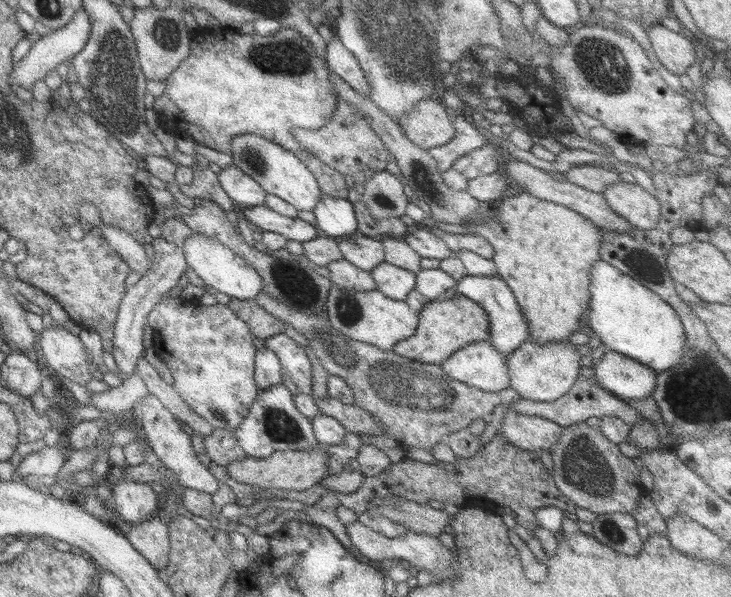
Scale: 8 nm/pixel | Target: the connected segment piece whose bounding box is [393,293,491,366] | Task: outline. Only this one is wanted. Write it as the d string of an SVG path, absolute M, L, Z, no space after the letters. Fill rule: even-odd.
M456 293L452 300L440 298L430 301L418 313L418 326L415 333L397 342L393 351L404 358L409 358L423 363L441 364L450 358L457 350L468 346L472 342L490 340L489 321L486 312L468 298Z

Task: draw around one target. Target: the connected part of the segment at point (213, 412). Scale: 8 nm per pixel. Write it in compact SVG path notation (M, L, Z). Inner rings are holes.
M168 293L149 313L146 325L150 326L154 330L154 342L153 347L155 353L160 360L163 360L173 378L174 383L172 386L178 391L178 394L184 399L184 402L196 413L200 415L206 422L209 422L215 429L226 429L231 432L238 428L238 425L242 422L242 419L248 414L250 405L254 402L254 399L259 393L259 388L255 383L254 378L254 367L255 367L255 354L256 346L252 343L253 334L250 332L249 326L242 321L238 316L235 316L230 310L229 306L223 306L217 304L215 306L204 306L198 299L182 299L181 296L176 296L176 298L170 298Z

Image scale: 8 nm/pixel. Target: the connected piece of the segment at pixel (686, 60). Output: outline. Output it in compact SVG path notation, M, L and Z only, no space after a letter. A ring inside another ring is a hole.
M663 25L648 28L648 40L658 62L673 74L686 74L686 69L699 62L694 44L682 33L673 32Z

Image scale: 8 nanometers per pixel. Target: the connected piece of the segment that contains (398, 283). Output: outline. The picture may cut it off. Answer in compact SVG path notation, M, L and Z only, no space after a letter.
M386 261L375 266L370 272L374 279L376 290L387 298L406 301L408 293L415 289L416 275L413 271L394 266Z

